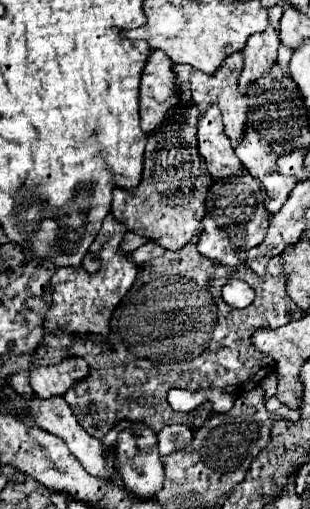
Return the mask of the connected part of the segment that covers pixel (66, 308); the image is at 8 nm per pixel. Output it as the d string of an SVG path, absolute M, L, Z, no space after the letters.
M111 213L105 217L101 231L97 233L95 241L89 247L89 255L99 259L101 269L97 273L87 273L85 267L59 267L55 275L51 277L53 287L53 303L45 317L45 327L59 327L63 331L71 333L97 333L107 335L109 333L109 319L113 313L113 307L125 297L129 287L135 281L137 265L125 253L121 251L121 241L125 235L125 225L117 221Z

